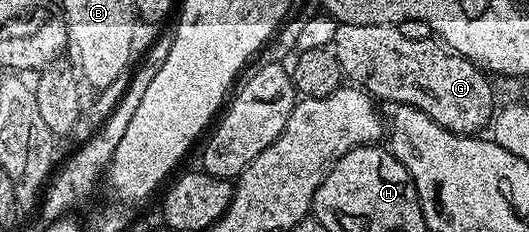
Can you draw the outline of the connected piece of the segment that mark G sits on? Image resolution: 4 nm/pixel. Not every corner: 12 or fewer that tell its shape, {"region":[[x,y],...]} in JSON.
{"region":[[339,24],[351,85],[458,136],[496,115],[491,77],[437,39]]}

